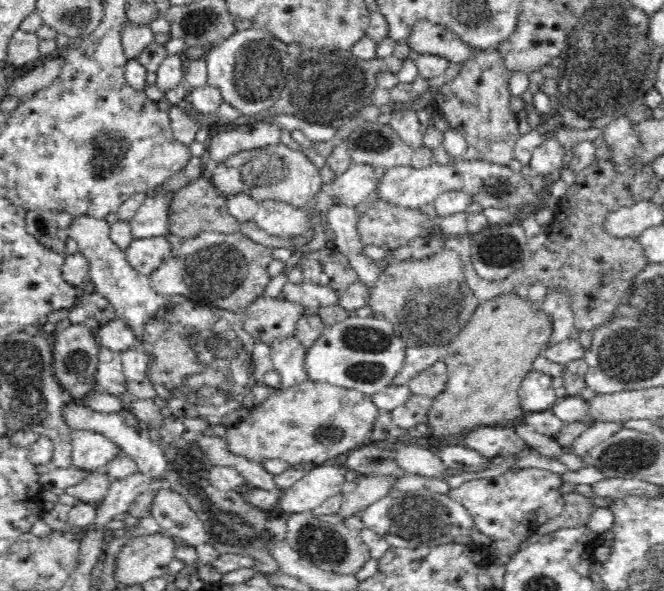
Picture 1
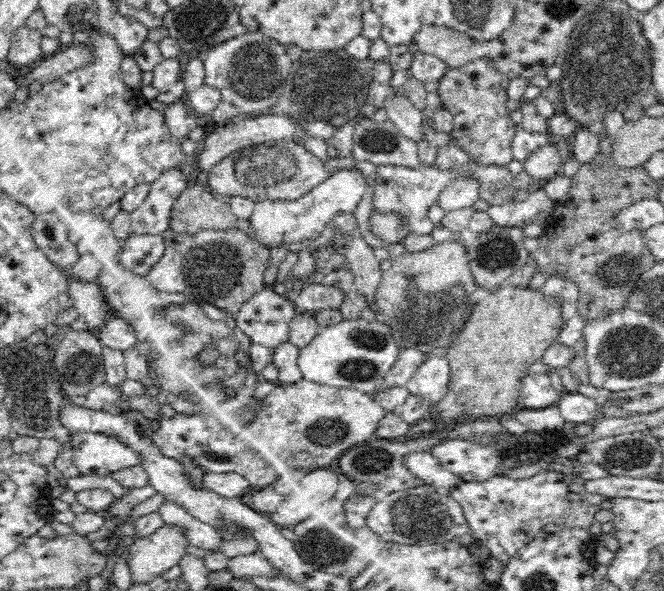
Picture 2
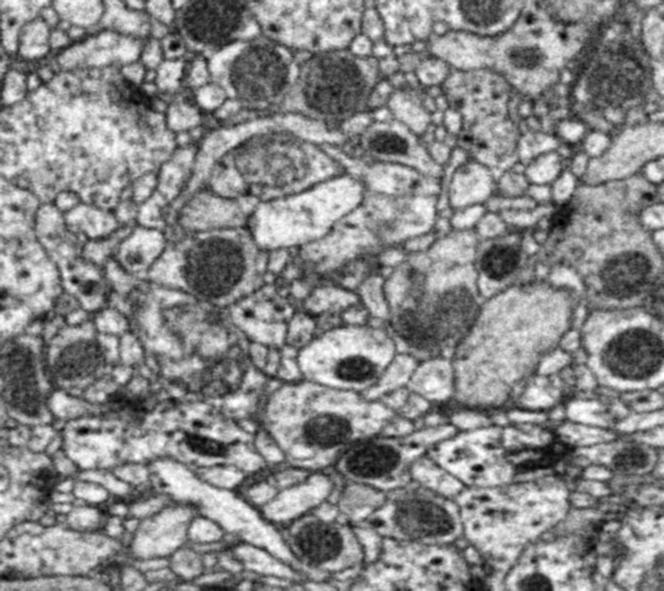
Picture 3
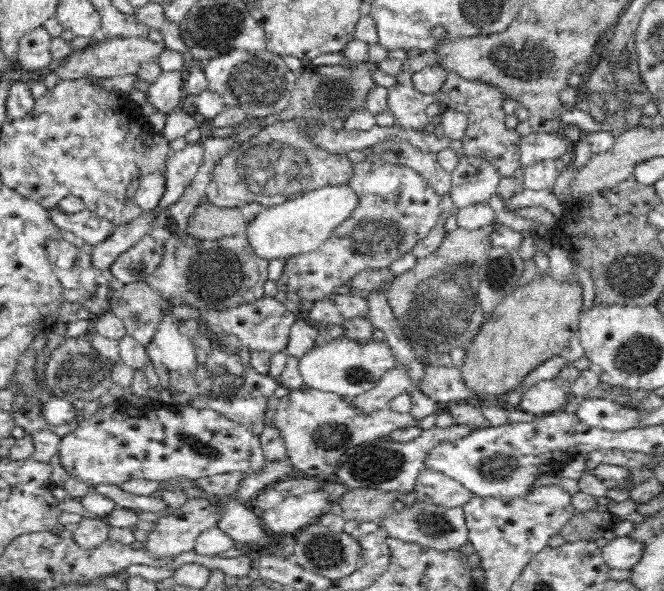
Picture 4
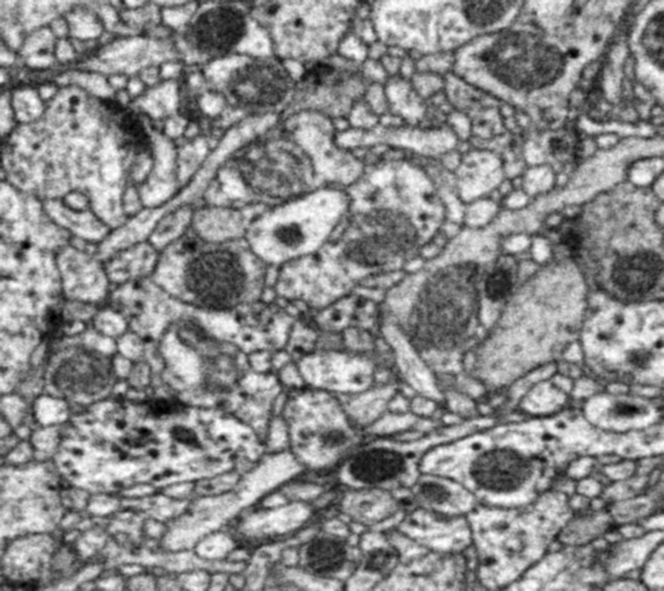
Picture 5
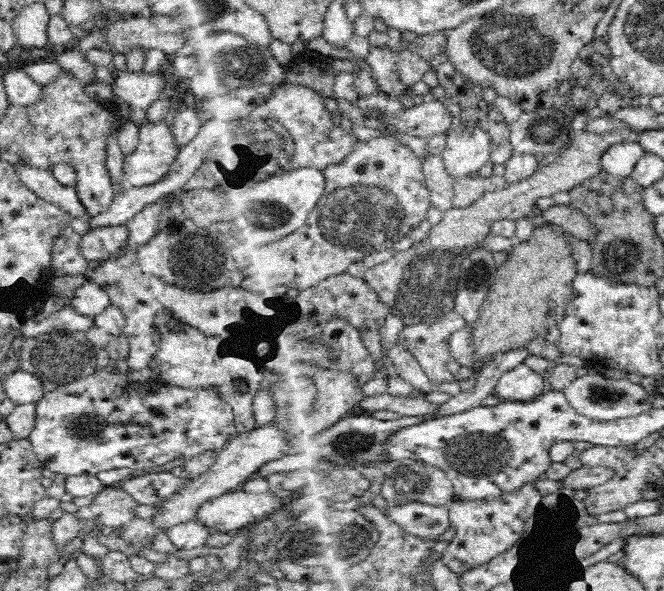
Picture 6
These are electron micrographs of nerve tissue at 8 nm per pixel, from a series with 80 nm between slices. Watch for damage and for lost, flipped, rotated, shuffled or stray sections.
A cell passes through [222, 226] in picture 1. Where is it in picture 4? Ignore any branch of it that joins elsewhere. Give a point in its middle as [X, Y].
[210, 223]

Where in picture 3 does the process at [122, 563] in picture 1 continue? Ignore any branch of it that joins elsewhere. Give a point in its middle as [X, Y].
[161, 537]

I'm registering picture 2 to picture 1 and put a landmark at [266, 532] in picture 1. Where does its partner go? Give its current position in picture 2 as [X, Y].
[269, 535]

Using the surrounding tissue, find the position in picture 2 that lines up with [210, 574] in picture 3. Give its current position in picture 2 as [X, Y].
[218, 584]

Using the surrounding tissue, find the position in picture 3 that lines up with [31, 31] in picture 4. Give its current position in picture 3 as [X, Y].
[34, 22]

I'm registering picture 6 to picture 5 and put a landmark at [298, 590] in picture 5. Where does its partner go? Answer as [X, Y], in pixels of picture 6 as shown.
[272, 574]

